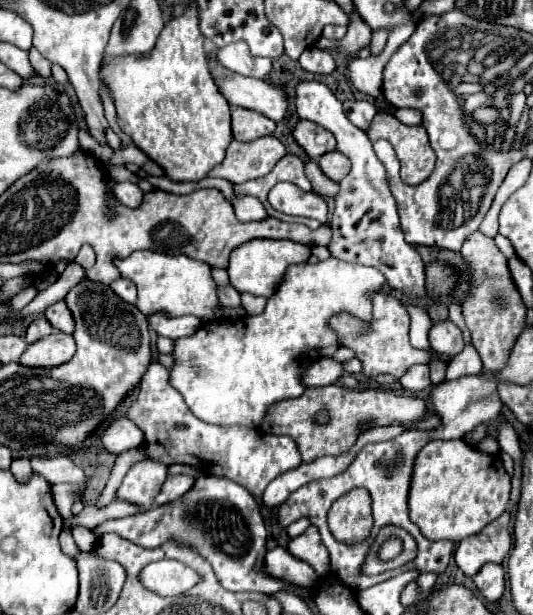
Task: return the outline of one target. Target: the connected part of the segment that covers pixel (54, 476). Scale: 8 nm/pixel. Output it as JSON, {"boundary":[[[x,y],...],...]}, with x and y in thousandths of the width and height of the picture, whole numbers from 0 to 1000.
{"boundary":[[[103,741],[103,745],[62,745],[58,748],[62,767],[77,771],[92,787],[116,785],[156,787],[159,771],[148,758],[141,758],[126,741]]]}

